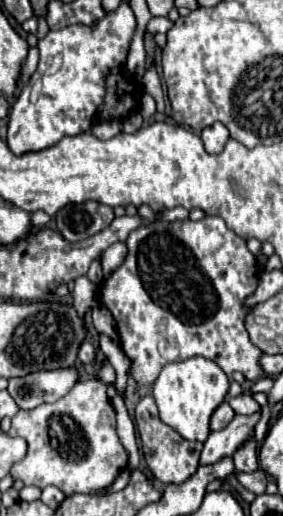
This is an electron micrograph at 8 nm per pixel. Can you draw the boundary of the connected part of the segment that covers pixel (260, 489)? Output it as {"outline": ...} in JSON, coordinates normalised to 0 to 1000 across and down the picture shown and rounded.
{"outline":[[[912,909],[901,911],[901,915],[880,915],[880,919],[866,919],[866,915],[837,915],[830,922],[837,922],[837,930],[852,934],[852,942],[866,942],[873,950],[887,950],[894,957],[936,955],[943,926],[940,917],[929,911]]]}

